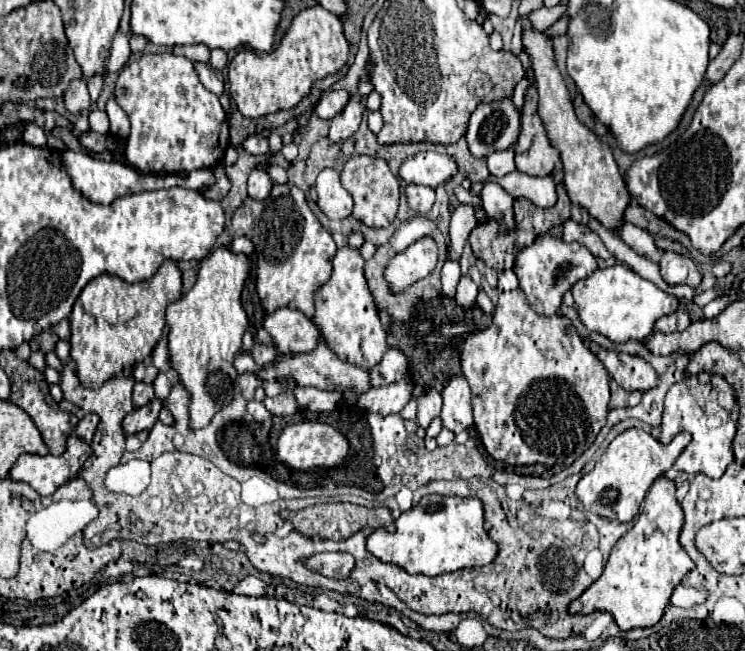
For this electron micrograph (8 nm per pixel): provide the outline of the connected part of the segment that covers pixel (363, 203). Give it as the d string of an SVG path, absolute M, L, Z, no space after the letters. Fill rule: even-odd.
M369 156L351 158L341 170L341 184L355 200L351 212L355 220L371 228L387 228L393 222L399 206L399 180L395 178L395 174L391 174L385 160L369 158Z

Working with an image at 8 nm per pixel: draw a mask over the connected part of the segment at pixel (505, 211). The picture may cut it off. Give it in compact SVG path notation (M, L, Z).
M485 184L481 192L483 208L487 218L493 218L499 222L499 228L503 232L515 230L515 212L513 212L513 198L499 186L499 184Z

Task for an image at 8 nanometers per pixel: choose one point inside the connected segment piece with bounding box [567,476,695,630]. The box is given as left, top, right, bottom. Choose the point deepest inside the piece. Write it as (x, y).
(648, 562)

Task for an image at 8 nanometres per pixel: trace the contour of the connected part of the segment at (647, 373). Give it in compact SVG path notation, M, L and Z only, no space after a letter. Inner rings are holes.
M589 342L589 348L603 362L609 376L625 390L647 392L657 386L657 374L653 366L647 364L643 358L615 352L615 350L605 350L593 342Z

